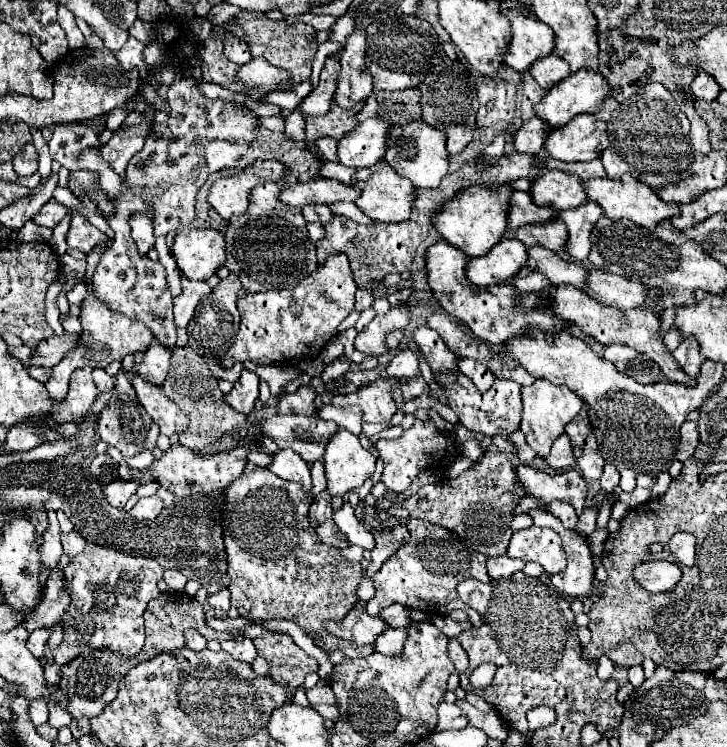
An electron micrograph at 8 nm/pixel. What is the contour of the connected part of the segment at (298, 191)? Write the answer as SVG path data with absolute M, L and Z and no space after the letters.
M309 179L307 183L297 183L297 185L283 185L279 199L287 205L293 207L305 207L311 203L335 203L335 201L355 201L359 195L357 189L335 181L335 179Z

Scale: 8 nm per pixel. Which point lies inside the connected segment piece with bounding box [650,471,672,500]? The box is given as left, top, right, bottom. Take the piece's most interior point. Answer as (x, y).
(664, 479)

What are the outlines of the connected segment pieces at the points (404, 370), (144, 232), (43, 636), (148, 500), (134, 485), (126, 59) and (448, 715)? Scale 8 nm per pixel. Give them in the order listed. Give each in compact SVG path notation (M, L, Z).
M411 349L401 351L397 357L393 357L391 365L387 367L387 373L391 377L397 377L397 379L401 379L401 377L415 377L419 373L419 369L417 369L417 363L419 363L417 355L419 355L419 351L411 351Z
M135 213L135 215L131 215L129 227L131 227L131 237L133 237L135 245L139 247L139 253L143 253L143 257L147 257L149 249L155 243L151 215L149 213Z
M37 629L33 633L29 633L29 639L27 639L27 649L31 651L31 655L35 655L35 659L43 659L43 647L45 647L45 641L49 639L49 631L51 629Z
M153 495L153 497L140 498L128 514L139 521L151 521L159 517L161 511L163 511L163 501L157 495Z
M113 481L109 483L103 491L105 491L105 497L109 499L109 503L113 507L119 507L123 509L123 505L129 501L129 497L139 489L139 481Z
M129 37L129 41L115 53L117 61L123 65L123 67L137 67L139 69L139 75L141 75L141 85L145 85L147 81L147 75L149 75L149 67L147 63L143 61L143 43L137 41L135 37Z
M441 703L437 713L439 713L439 727L437 729L463 729L469 723L457 705Z

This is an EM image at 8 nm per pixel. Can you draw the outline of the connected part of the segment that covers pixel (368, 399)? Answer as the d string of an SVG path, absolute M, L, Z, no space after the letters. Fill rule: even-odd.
M377 379L365 387L359 387L355 393L337 395L331 399L331 403L359 405L363 409L363 423L387 423L393 417L391 385L383 379Z

